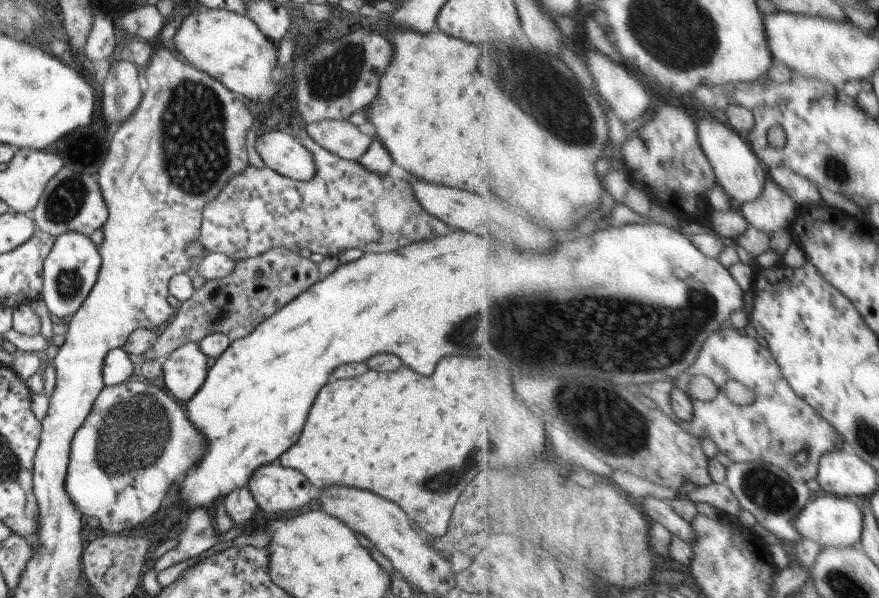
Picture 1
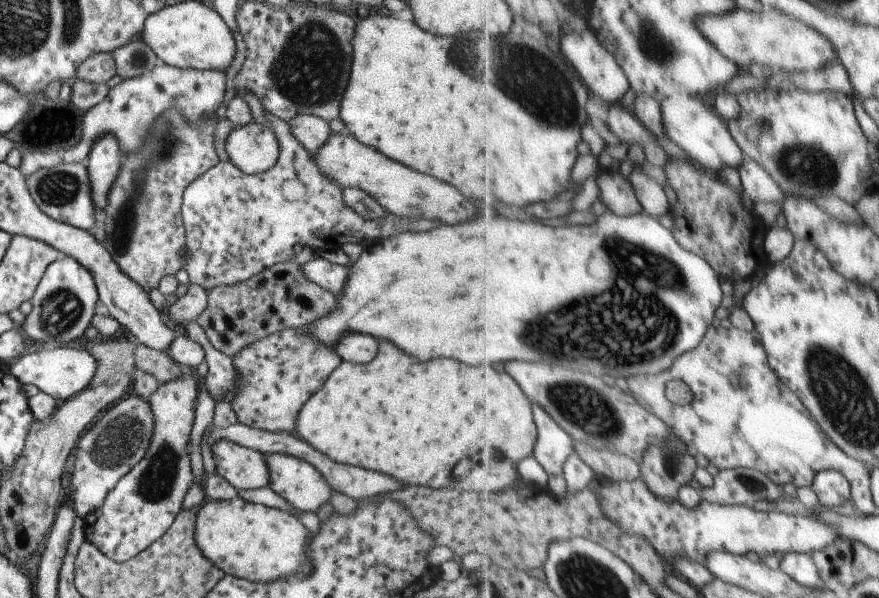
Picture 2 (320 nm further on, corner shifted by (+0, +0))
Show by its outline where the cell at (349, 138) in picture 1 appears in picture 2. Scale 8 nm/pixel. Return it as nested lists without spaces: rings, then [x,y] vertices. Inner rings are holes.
[[[301,113],[285,122],[291,136],[310,154],[319,150],[331,134],[329,125],[312,114]]]

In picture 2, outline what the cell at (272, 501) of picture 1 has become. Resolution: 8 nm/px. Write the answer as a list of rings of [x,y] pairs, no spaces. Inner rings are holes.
[[[219,439],[210,446],[214,472],[236,490],[257,490],[268,483],[267,467],[258,452]]]

